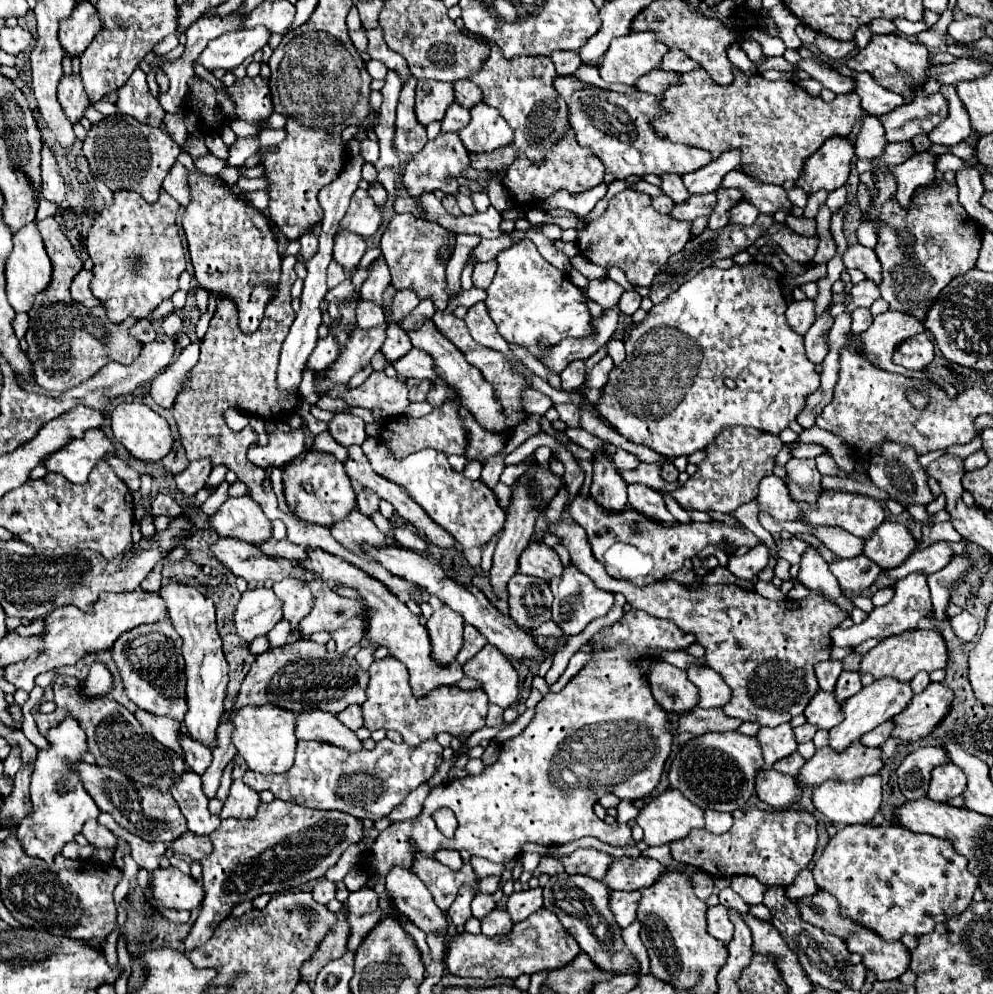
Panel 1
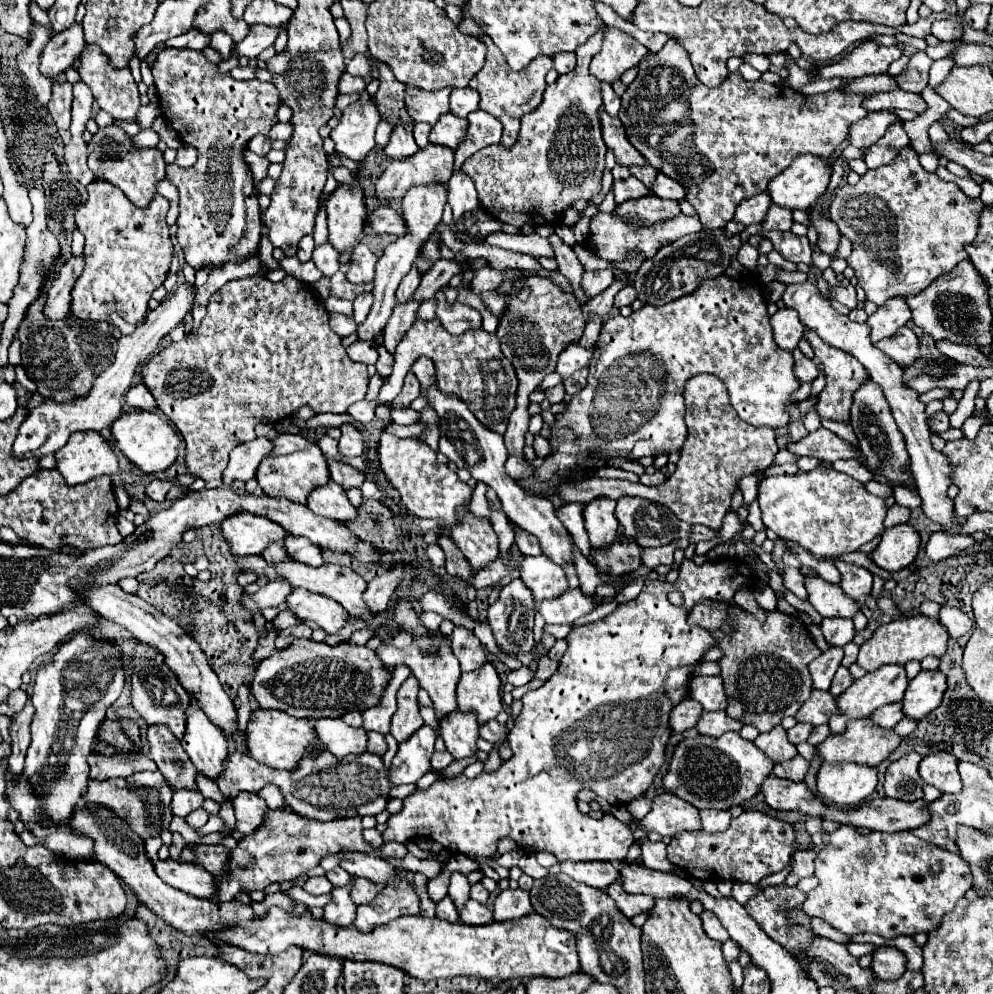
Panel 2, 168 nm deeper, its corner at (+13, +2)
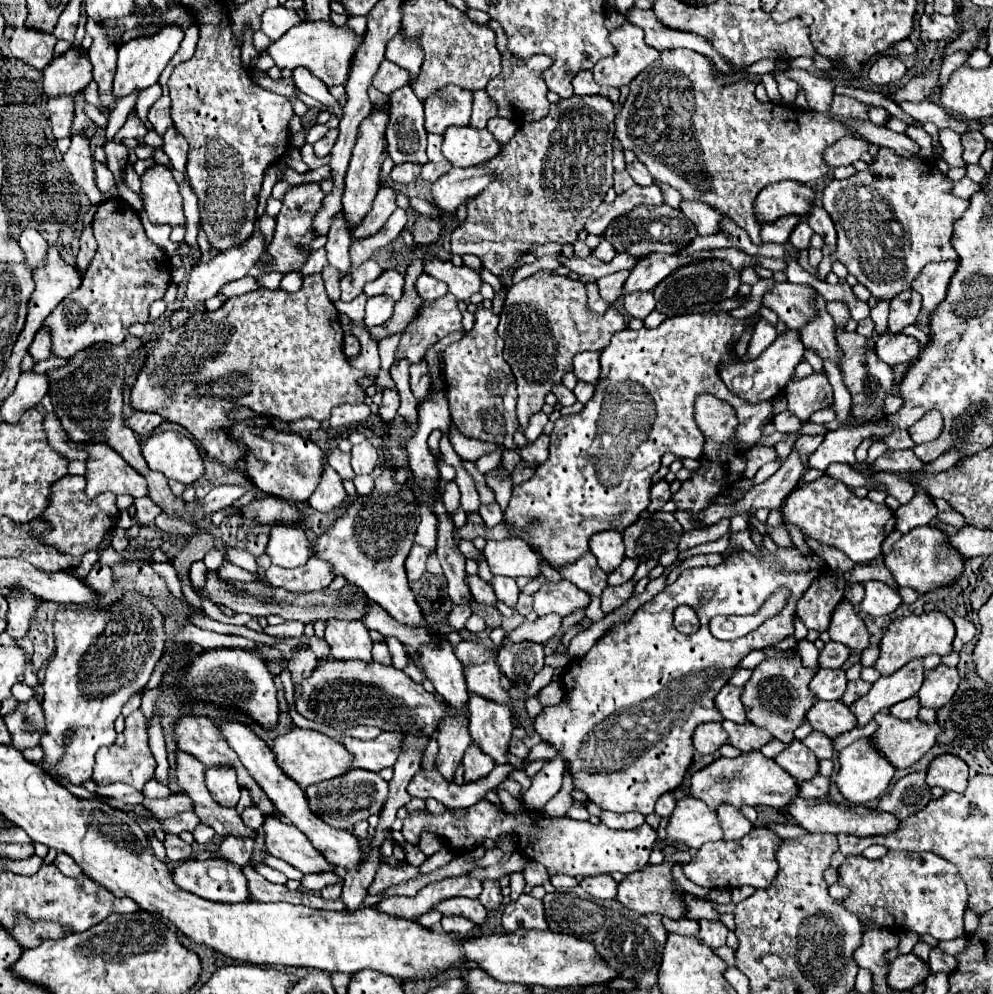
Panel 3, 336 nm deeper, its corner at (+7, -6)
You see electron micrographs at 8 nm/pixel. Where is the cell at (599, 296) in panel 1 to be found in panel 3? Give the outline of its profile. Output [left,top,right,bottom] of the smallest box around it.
[598,271,630,303]

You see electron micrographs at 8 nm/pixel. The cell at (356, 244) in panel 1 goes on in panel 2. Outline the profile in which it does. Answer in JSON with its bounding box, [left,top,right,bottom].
[326,185,366,253]

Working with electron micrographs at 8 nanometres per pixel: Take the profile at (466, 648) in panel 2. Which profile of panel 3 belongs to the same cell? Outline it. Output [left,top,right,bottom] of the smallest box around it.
[464,663,522,727]

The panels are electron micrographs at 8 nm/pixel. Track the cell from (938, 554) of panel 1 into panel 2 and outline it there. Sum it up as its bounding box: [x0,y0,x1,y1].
[924,533,974,561]

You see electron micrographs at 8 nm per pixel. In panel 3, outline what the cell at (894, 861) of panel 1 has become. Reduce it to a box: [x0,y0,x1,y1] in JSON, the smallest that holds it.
[838,851,968,939]

